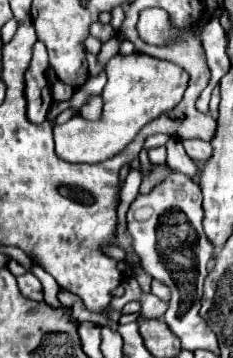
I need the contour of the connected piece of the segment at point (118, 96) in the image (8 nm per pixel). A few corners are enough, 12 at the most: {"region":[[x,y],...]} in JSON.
{"region":[[114,55],[98,121],[54,125],[68,163],[120,153],[188,85],[182,67]]}

